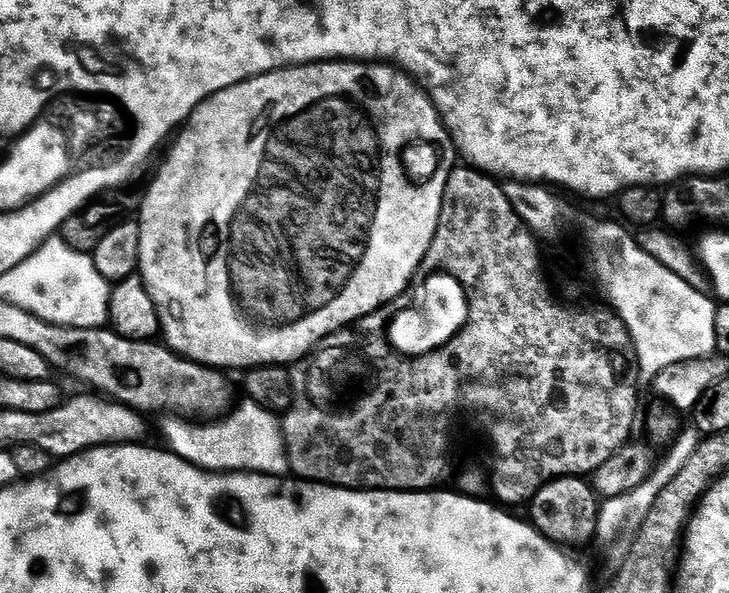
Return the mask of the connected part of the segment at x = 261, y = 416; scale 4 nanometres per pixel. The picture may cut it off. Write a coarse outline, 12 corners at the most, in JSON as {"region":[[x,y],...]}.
{"region":[[263,403],[225,420],[164,424],[167,447],[207,472],[289,471]]}

